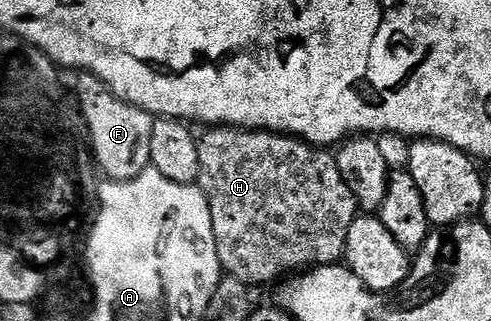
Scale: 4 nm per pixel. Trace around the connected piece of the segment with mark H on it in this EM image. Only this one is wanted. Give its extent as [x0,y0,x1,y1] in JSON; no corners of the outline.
[197,128,357,288]

